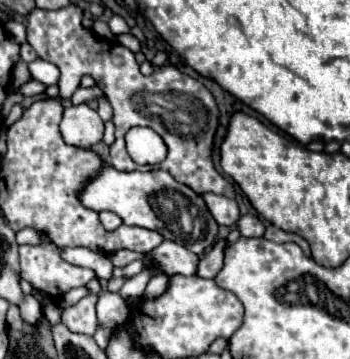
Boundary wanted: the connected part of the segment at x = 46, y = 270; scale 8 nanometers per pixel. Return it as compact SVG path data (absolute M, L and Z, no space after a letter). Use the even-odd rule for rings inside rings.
M39 232L41 242L35 246L19 246L19 262L21 262L21 278L25 278L33 288L37 288L39 292L47 294L55 304L59 304L59 300L77 286L87 284L91 278L95 278L95 272L91 268L83 268L83 266L75 266L69 264L61 258L61 248L57 244L53 244L45 232Z

